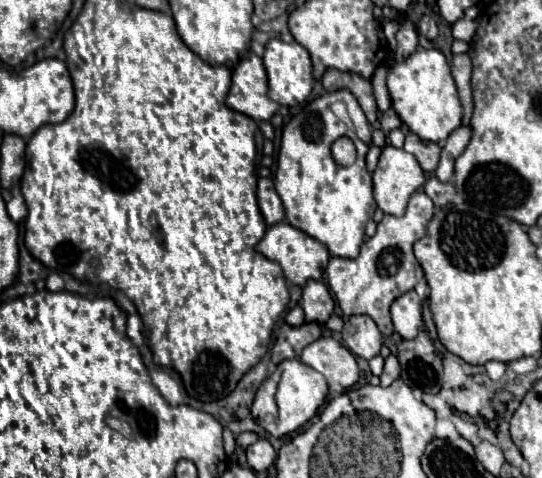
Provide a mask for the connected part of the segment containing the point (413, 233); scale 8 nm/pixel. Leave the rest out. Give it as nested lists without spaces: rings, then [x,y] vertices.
[[[414,192],[414,196],[410,196],[404,216],[400,218],[384,216],[378,222],[378,232],[362,244],[360,254],[356,258],[338,258],[338,256],[330,258],[326,278],[344,316],[368,314],[378,324],[384,336],[390,336],[394,332],[390,320],[390,304],[400,294],[412,290],[418,284],[418,280],[424,278],[424,272],[418,260],[414,258],[412,246],[426,234],[426,226],[432,216],[434,216],[432,200],[424,192]]]

